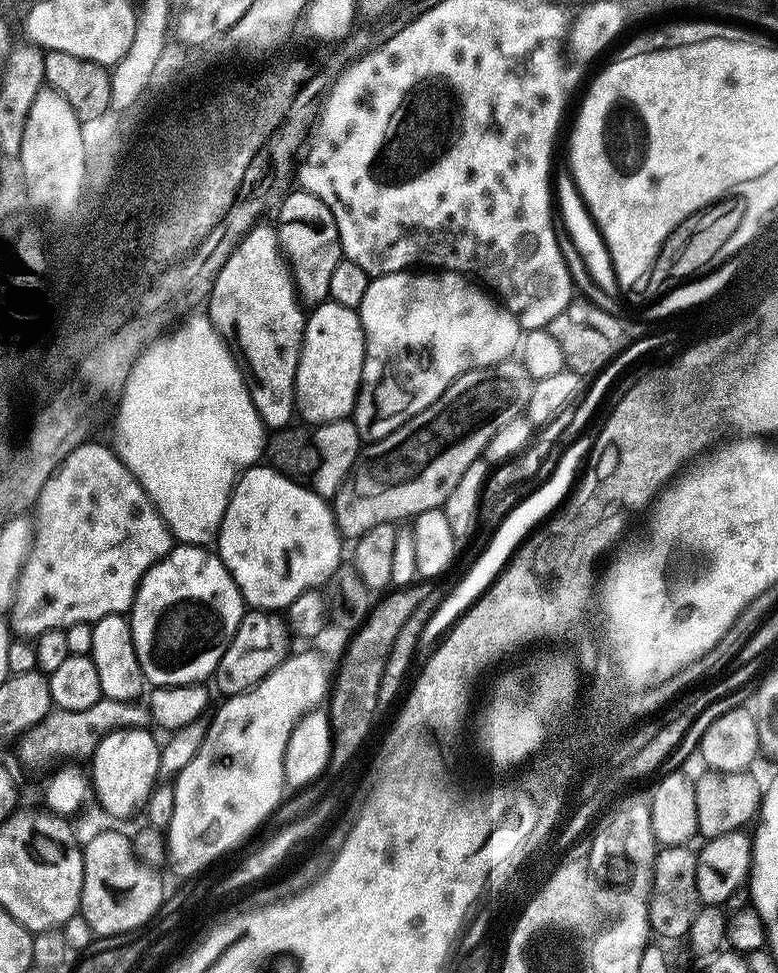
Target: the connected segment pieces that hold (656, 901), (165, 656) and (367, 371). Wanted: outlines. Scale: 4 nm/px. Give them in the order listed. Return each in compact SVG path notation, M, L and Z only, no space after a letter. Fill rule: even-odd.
M669 844L661 847L656 854L656 861L653 862L652 892L649 894L649 926L651 931L661 936L664 940L683 941L688 935L694 918L700 913L702 901L698 894L698 862L697 853L691 852L688 844Z
M204 546L173 547L140 579L130 609L130 623L134 650L149 685L169 688L207 681L207 676L209 679L215 673L222 654L228 649L228 643L242 622L246 605L238 586L219 555L208 550Z
M405 270L369 279L358 311L366 339L354 419L361 437L368 442L386 438L414 414L426 410L462 374L509 359L522 339L516 317L459 272Z

